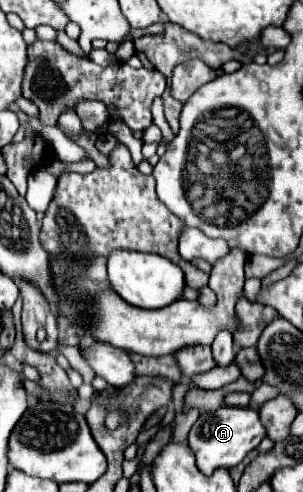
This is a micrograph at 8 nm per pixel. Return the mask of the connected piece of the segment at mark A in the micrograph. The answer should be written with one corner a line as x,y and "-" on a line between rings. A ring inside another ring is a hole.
221,406
215,412
203,412
193,428
189,430
187,444
195,456
197,468
201,474
211,476
217,468
233,468
237,466
251,450
259,446
259,442
267,436
267,430
263,428
259,420
259,412
251,408
231,408

